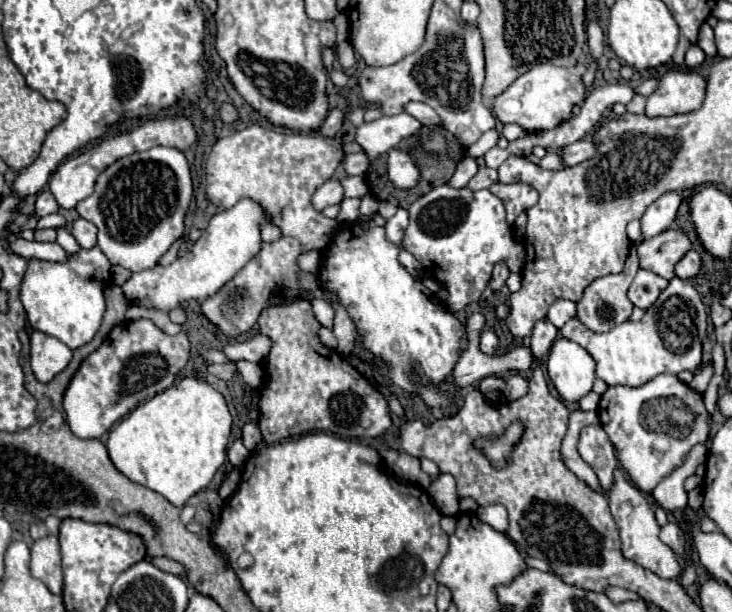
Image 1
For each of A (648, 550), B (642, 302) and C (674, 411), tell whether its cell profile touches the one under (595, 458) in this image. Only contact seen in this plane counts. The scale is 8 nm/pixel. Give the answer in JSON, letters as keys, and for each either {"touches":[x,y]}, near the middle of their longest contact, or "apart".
{"A":{"touches":[613,479]},"B":"apart","C":{"touches":[611,443]}}

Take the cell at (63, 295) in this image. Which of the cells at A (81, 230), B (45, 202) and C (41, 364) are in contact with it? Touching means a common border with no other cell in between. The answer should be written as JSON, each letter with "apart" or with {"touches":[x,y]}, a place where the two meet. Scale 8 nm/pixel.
{"A":{"touches":[89,248]},"B":"apart","C":{"touches":[54,338]}}

